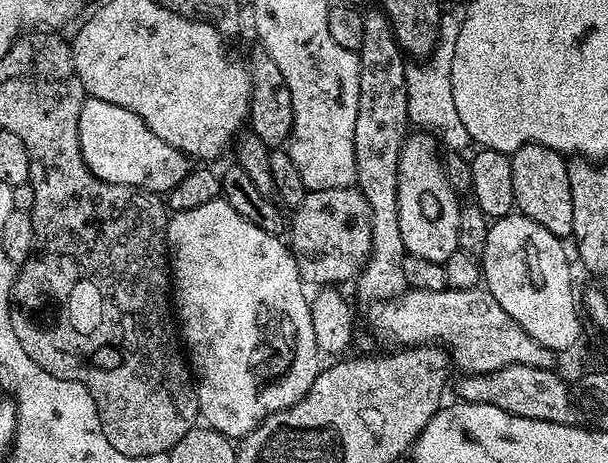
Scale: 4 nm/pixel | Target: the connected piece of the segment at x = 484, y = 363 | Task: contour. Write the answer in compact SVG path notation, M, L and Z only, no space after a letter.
M447 287L444 291L416 291L407 288L405 293L391 301L375 302L369 306L370 325L375 333L388 341L395 341L398 347L415 347L418 345L441 345L446 350L453 368L459 369L459 374L487 373L500 371L509 365L523 365L524 367L540 367L554 369L556 353L546 346L542 346L520 327L497 303L493 295L485 287L460 291Z

